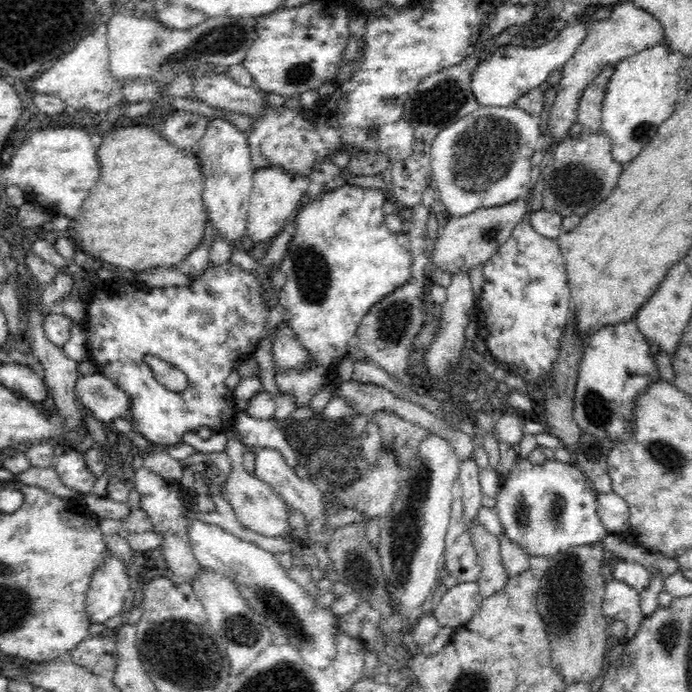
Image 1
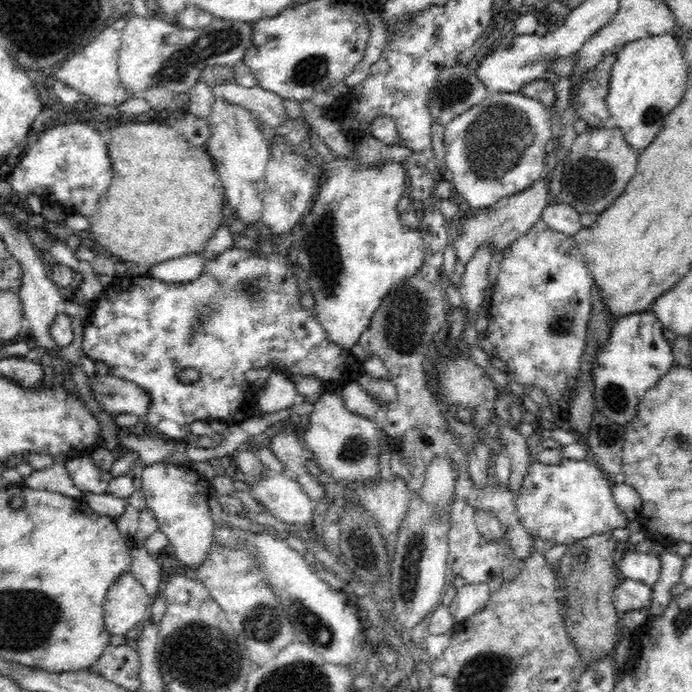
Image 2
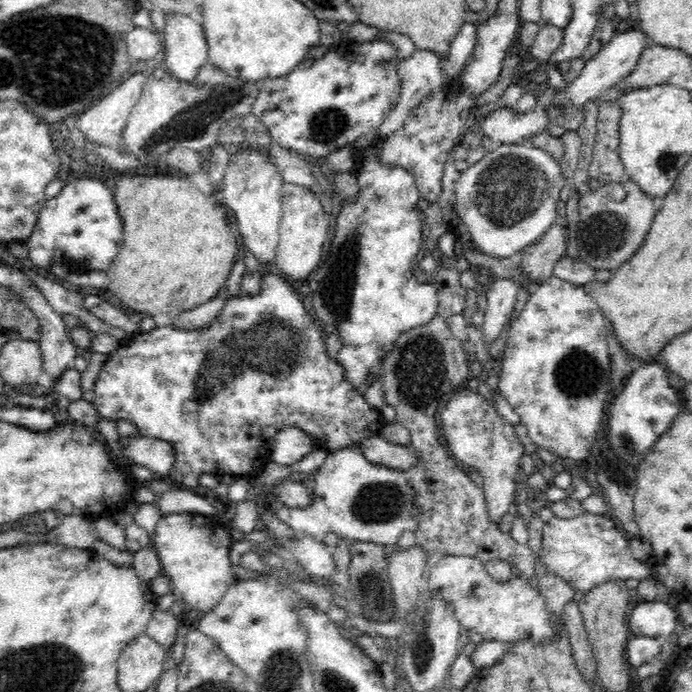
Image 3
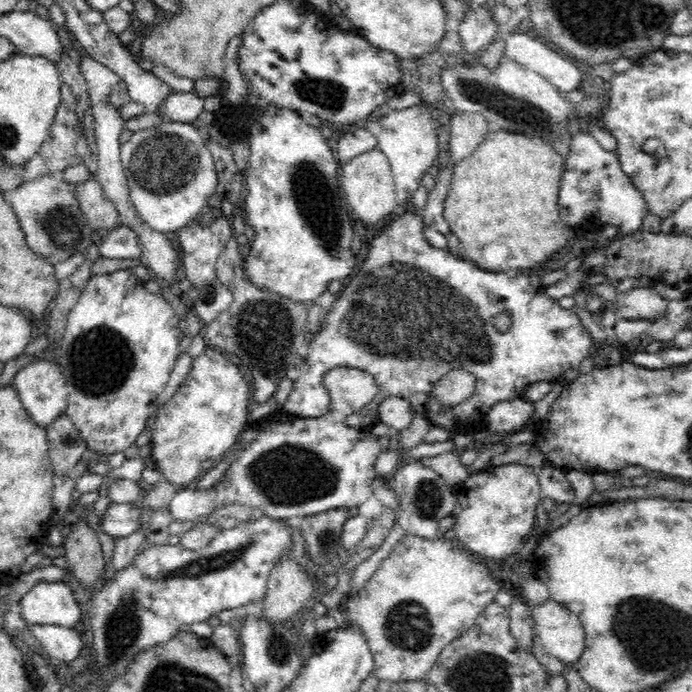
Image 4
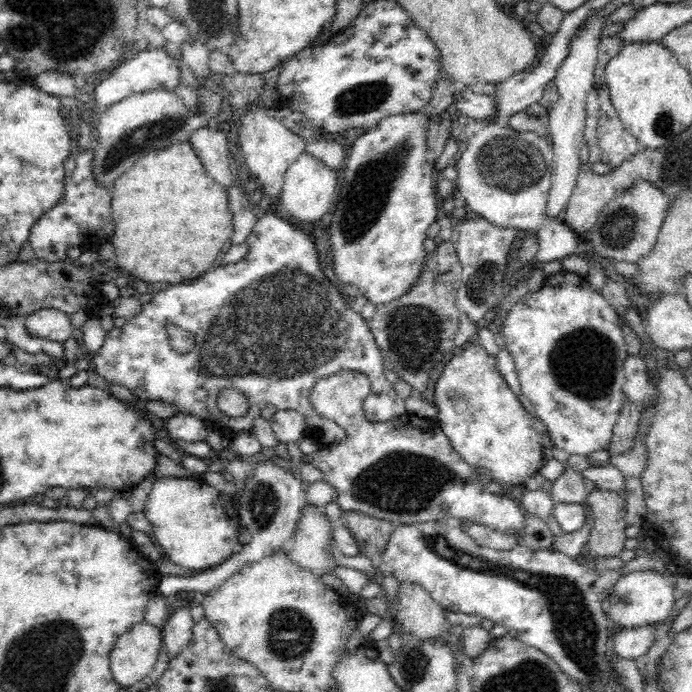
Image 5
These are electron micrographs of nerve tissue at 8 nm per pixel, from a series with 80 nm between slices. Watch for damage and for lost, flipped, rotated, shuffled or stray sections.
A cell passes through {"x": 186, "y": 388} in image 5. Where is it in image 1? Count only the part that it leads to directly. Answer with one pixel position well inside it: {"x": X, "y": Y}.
{"x": 205, "y": 331}

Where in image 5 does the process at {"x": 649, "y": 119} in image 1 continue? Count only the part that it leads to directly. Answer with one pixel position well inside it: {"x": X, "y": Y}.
{"x": 654, "y": 97}

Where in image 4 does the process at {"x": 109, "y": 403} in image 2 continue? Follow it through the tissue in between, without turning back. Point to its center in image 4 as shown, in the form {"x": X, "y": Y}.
{"x": 509, "y": 416}

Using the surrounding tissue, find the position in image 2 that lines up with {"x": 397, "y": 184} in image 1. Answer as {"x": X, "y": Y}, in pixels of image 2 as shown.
{"x": 411, "y": 178}

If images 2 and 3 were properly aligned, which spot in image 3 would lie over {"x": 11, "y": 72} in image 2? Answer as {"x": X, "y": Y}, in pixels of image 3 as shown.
{"x": 25, "y": 126}

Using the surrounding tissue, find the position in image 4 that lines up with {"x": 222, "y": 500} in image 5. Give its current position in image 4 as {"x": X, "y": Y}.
{"x": 468, "y": 487}

